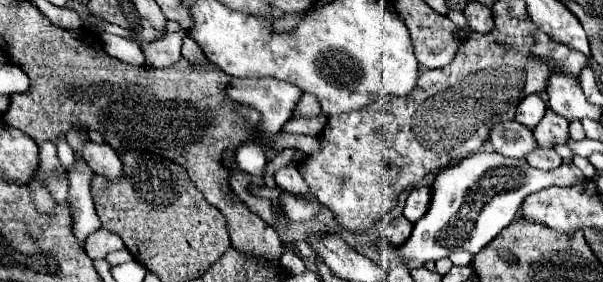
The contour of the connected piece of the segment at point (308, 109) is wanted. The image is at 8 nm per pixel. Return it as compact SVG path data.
M304 93L302 99L298 101L298 107L296 107L294 117L296 117L296 115L314 115L314 113L318 115L318 111L320 111L320 101L318 101L318 97L312 95L312 93Z

